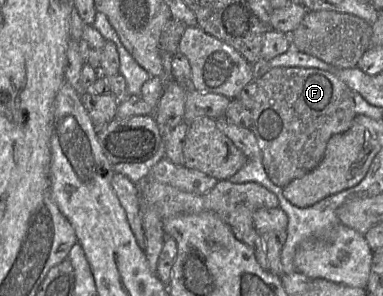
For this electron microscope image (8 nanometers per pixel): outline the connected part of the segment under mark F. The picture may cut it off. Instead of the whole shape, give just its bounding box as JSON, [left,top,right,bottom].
[250,67,355,188]

